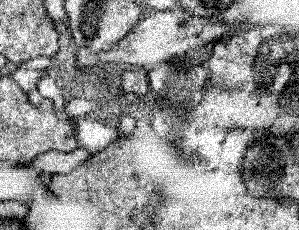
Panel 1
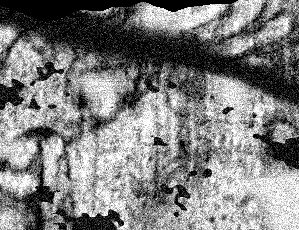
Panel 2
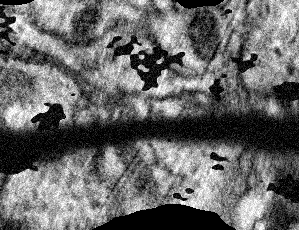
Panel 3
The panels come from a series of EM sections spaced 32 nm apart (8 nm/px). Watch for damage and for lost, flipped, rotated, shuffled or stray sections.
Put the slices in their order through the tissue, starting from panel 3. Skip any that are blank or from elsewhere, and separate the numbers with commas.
3, 1, 2

